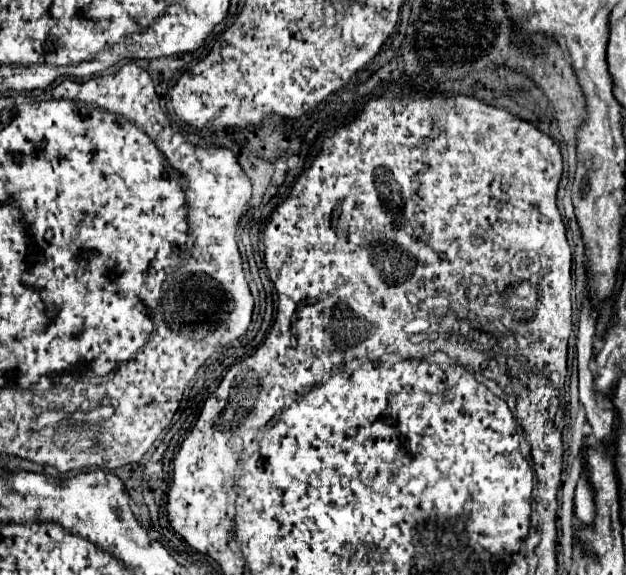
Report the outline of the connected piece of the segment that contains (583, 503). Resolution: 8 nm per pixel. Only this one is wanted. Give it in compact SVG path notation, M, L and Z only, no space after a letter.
M580 479L578 487L576 487L576 495L574 495L574 515L582 521L582 523L592 523L594 515L596 515L596 507L594 507L594 493L590 491L590 485Z

